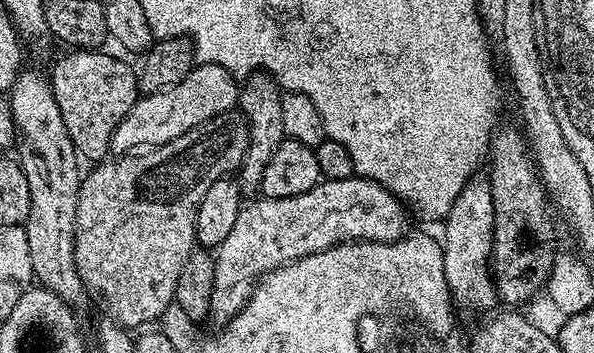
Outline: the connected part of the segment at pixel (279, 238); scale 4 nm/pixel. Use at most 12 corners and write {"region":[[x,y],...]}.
{"region":[[353,176],[257,197],[215,251],[211,317],[339,242],[397,242],[405,203]]}

